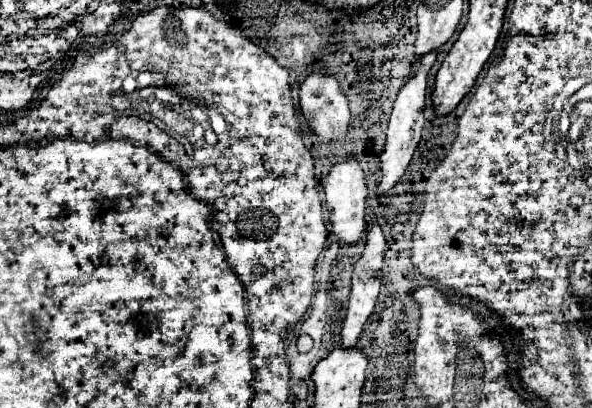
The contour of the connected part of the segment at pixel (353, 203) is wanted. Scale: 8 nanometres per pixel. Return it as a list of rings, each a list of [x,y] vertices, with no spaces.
[[[347,159],[343,163],[333,165],[331,173],[327,175],[327,181],[323,185],[325,189],[325,203],[327,211],[331,213],[329,221],[333,225],[333,233],[337,235],[341,245],[355,245],[361,241],[363,231],[367,227],[365,223],[365,197],[367,197],[367,185],[365,185],[365,175],[363,169],[357,161]]]

